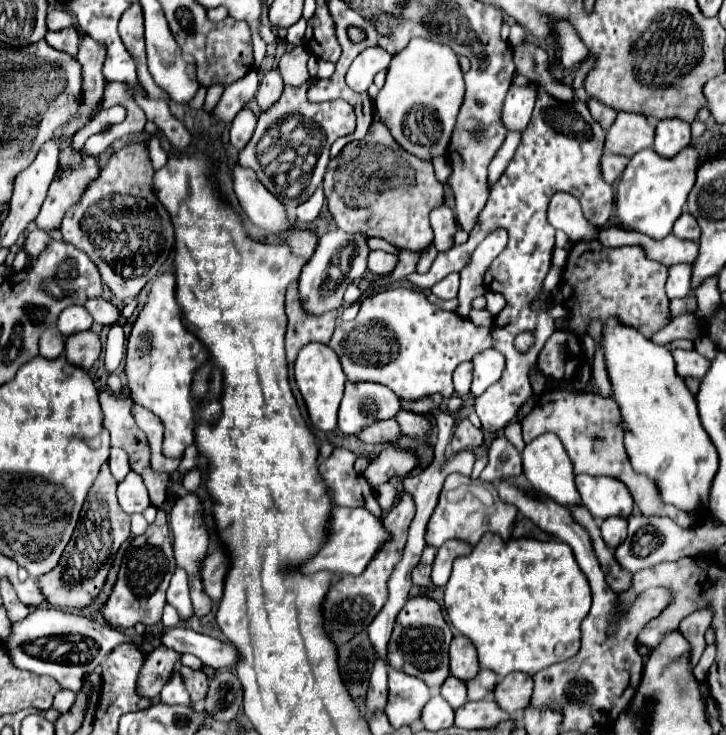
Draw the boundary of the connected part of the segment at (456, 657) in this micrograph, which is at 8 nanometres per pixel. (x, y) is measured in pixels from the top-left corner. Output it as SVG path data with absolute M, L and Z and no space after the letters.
M464 635L454 637L454 641L450 645L450 671L452 671L452 675L462 679L464 683L472 681L474 675L480 671L476 647Z

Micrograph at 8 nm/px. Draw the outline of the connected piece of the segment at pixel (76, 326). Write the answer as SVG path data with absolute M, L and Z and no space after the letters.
M66 307L58 317L58 331L64 337L70 337L80 331L88 331L92 327L94 319L84 307Z

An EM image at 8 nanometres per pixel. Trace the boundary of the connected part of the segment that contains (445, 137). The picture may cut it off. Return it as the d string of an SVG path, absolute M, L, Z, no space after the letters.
M412 39L410 45L392 57L386 83L376 97L378 119L390 129L392 137L404 151L434 159L446 155L458 109L464 97L464 79L456 53L432 39Z

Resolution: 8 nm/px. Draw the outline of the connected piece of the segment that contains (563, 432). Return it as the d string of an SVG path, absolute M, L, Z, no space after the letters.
M546 389L540 395L534 411L530 413L530 419L524 419L524 423L522 423L524 443L534 441L536 437L544 435L546 431L558 435L558 439L562 441L564 449L568 451L568 455L576 467L576 473L616 477L628 485L628 489L634 497L634 503L638 505L642 515L656 515L656 517L666 515L682 527L692 525L692 519L688 515L684 515L682 511L676 511L676 507L668 507L658 501L656 485L652 483L652 479L632 471L626 451L624 451L624 445L622 445L624 427L620 423L620 411L612 397L600 397L600 395L584 393L584 391Z

